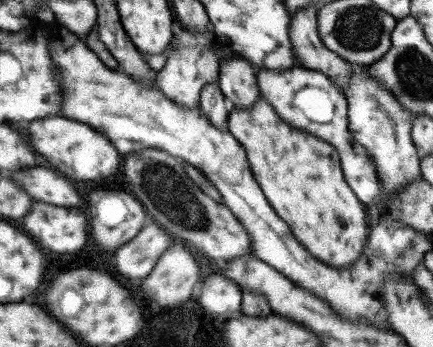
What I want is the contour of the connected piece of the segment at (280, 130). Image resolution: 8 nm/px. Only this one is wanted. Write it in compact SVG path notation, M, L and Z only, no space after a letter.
M259 96L250 108L230 106L227 131L242 146L249 170L258 183L261 193L274 212L286 222L294 238L313 255L316 260L335 269L348 268L361 256L367 240L367 214L352 189L344 180L340 165L340 154L327 142L280 120L273 108Z

